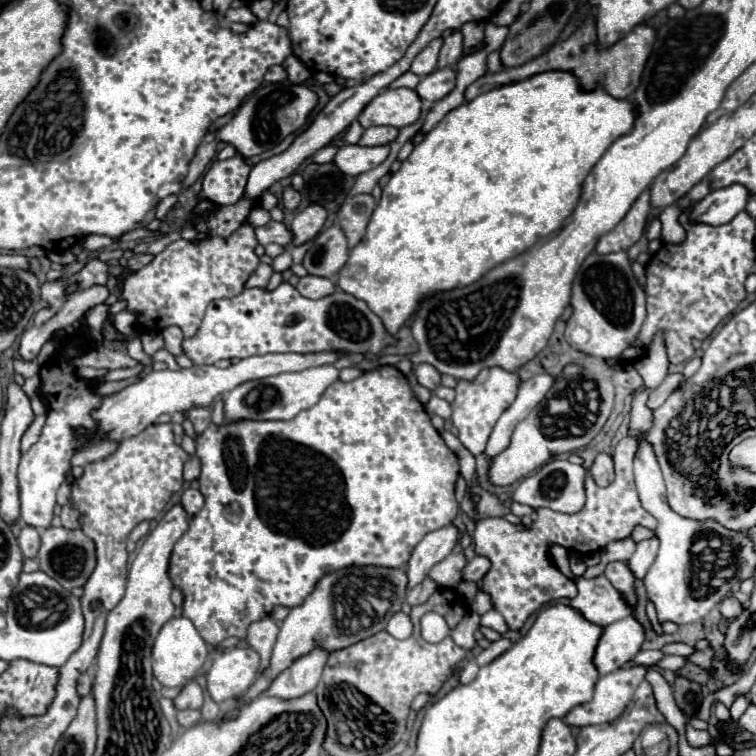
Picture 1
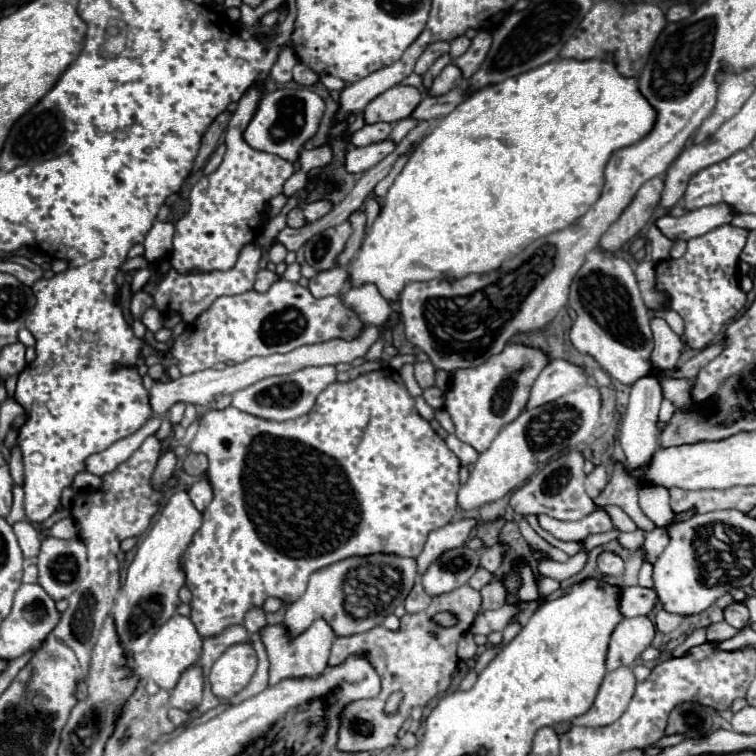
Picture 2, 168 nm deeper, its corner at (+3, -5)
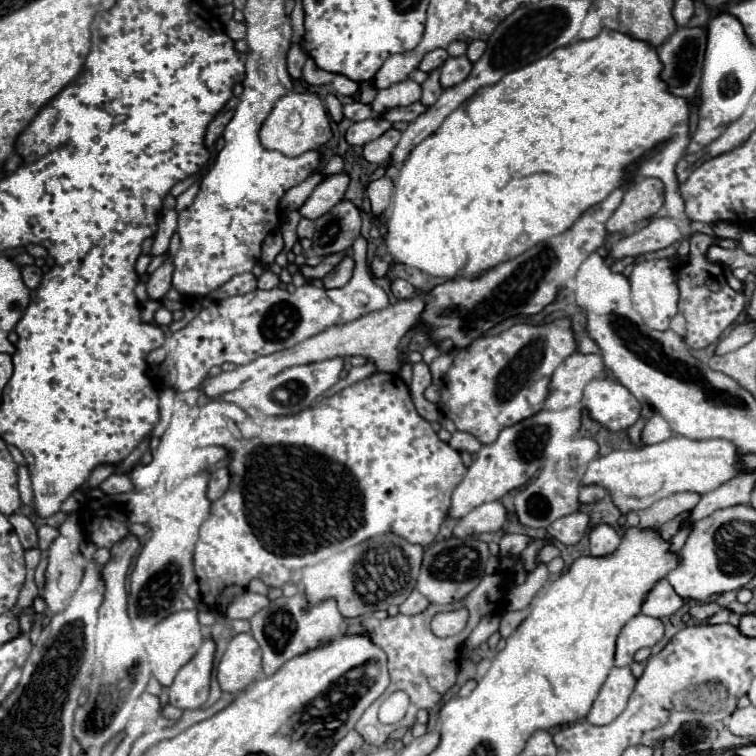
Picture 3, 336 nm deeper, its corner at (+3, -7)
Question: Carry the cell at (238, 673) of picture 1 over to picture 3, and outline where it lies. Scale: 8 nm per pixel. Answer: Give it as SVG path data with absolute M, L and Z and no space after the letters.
M251 633L235 635L217 667L217 679L223 691L239 693L261 673L261 647Z

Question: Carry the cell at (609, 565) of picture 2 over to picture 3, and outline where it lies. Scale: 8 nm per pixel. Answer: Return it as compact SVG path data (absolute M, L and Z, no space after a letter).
M601 523L601 525L595 525L591 531L589 531L589 547L591 547L591 555L593 557L601 557L601 555L609 555L617 549L621 541L621 535L615 527L607 525L607 523Z

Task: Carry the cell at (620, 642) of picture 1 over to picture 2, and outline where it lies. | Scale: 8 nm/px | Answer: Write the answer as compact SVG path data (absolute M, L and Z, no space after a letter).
M647 617L623 619L609 641L607 671L615 671L623 665L631 665L653 641L655 625Z

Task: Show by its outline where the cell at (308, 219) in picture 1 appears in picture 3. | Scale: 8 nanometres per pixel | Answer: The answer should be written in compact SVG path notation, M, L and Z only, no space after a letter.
M337 173L325 177L309 195L309 199L299 207L299 213L307 219L319 219L325 215L335 203L343 199L343 193L349 185L349 175L347 173Z

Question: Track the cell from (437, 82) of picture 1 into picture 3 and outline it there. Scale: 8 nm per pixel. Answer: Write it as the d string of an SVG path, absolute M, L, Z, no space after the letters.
M461 55L461 57L449 57L445 61L445 65L441 65L439 73L441 73L441 85L447 89L447 87L453 87L461 81L465 81L465 77L469 77L471 73L471 61L467 59L467 55Z

